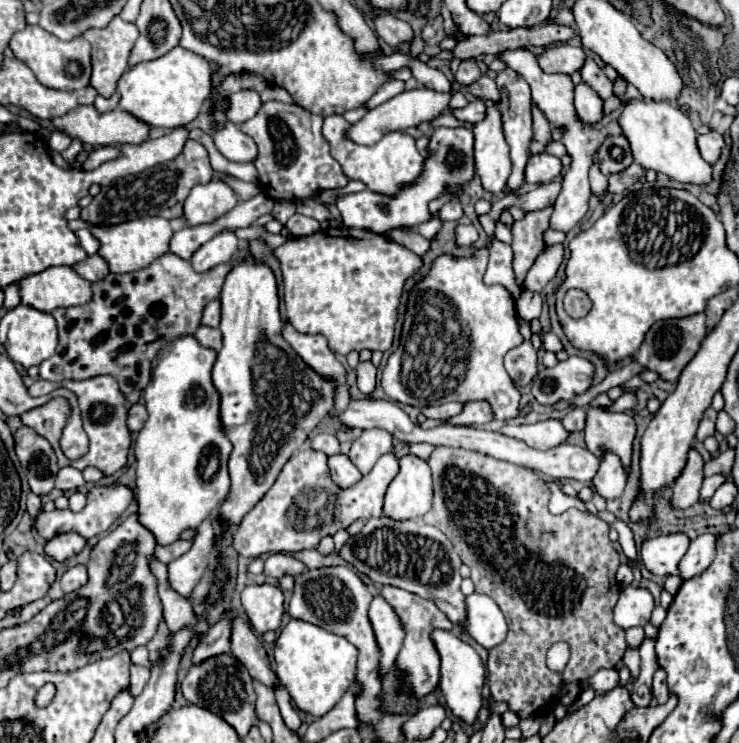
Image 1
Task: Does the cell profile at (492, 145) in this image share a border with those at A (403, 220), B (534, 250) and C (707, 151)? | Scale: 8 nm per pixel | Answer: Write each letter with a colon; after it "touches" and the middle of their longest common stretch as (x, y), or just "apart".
A: touches (473, 152)
B: apart
C: apart

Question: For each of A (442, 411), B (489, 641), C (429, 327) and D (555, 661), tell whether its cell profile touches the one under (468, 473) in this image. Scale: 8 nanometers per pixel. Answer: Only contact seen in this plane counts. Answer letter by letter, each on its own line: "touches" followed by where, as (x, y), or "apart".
A: apart
B: touches (501, 611)
C: apart
D: touches (567, 660)

